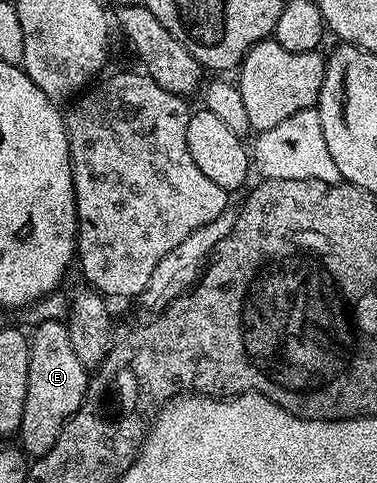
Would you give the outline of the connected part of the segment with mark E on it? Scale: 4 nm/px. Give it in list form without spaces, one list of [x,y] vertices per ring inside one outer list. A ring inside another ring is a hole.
[[[51,319],[35,324],[33,331],[36,332],[31,332],[30,335],[30,373],[18,443],[29,456],[39,457],[45,455],[58,441],[62,429],[68,424],[68,419],[82,405],[88,392],[90,371],[74,354],[67,322]]]

